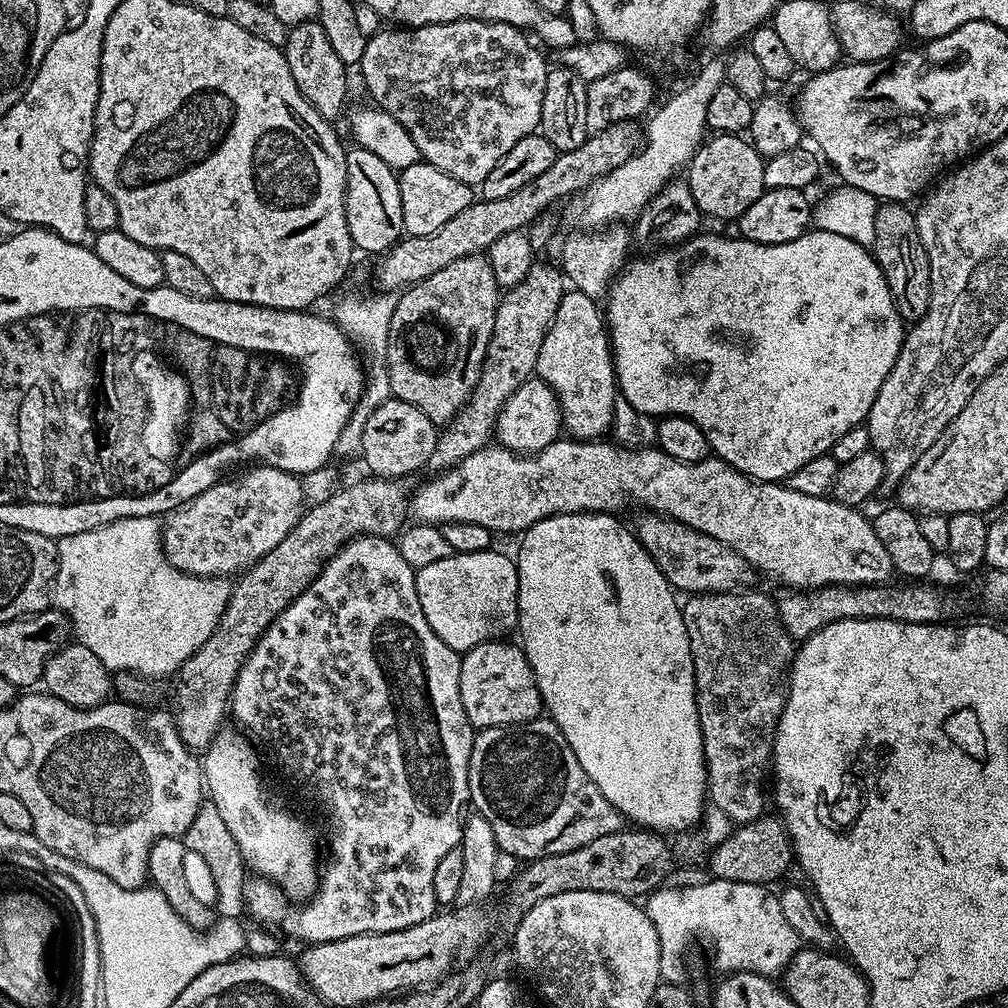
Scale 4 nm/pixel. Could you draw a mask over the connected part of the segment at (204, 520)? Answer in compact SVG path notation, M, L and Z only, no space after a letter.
M252 466L249 472L241 474L237 480L221 479L214 486L210 486L202 494L198 494L183 508L176 509L163 521L162 524L162 543L164 545L164 557L171 562L180 572L189 572L191 576L207 576L209 578L228 578L231 572L235 574L243 573L252 567L257 560L261 560L270 550L274 550L274 546L278 546L278 542L282 542L282 538L286 538L286 534L290 534L290 530L300 520L302 515L302 507L300 508L300 492L302 496L302 484L300 484L295 475L290 472L283 472L277 468L266 468L263 466Z

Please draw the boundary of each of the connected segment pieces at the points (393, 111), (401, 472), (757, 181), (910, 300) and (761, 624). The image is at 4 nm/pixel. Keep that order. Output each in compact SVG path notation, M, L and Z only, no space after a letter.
M467 18L421 28L400 26L392 31L396 32L369 35L364 46L358 71L372 99L369 101L407 130L423 163L432 164L458 182L479 186L517 142L539 127L541 89L528 81L532 52L525 33L512 24Z
M391 398L378 406L366 418L365 428L361 432L361 446L358 453L359 459L364 459L364 464L369 468L371 475L376 478L408 478L411 472L416 472L419 468L423 469L428 463L428 458L438 435L437 425L418 406L410 406L410 402Z
M716 134L705 139L697 147L692 159L686 165L688 172L687 195L696 203L697 210L705 217L713 216L716 220L735 221L736 217L742 215L746 206L754 202L766 191L764 186L764 162L765 157L758 155L756 149L745 137L740 134Z
M888 202L877 207L874 230L874 259L884 272L884 281L896 303L896 313L905 322L915 322L924 317L930 298L928 281L928 252L922 246L920 235L911 211L903 208L903 203Z
M756 591L692 594L682 604L694 658L706 792L733 822L765 815L764 768L766 772L770 764L772 737L786 699L782 685L794 655L792 637L773 618L773 601Z

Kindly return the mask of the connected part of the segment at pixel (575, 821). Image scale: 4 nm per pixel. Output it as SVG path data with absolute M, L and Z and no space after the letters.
M509 726L507 728L481 728L479 731L475 733L476 737L471 737L470 740L470 747L468 750L468 770L466 773L466 785L468 784L468 796L470 799L472 799L472 804L474 807L475 815L479 816L481 819L485 820L486 823L488 823L488 829L492 831L494 834L494 842L496 843L497 849L501 853L504 852L508 856L513 856L516 860L524 860L523 862L531 862L533 860L541 860L544 856L549 856L550 854L562 854L564 852L569 852L570 850L578 850L582 846L586 846L590 842L594 842L594 838L602 838L606 834L610 834L611 832L618 832L621 831L622 828L622 817L619 812L616 811L615 808L612 808L608 802L606 802L604 796L600 793L598 789L594 787L593 784L588 783L588 776L587 774L582 770L582 766L578 762L576 758L574 758L574 754L568 749L566 746L561 746L559 743L551 744L550 741L547 740L544 736L539 736L536 732L524 732L528 730L521 730L519 727L516 726Z

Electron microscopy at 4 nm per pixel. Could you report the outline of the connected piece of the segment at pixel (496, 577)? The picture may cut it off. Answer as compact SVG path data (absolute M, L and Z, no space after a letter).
M491 548L486 551L452 553L429 566L417 569L415 573L412 590L413 593L416 592L419 615L428 623L433 634L442 638L442 642L446 642L446 646L453 648L457 654L466 653L479 644L504 638L511 628L513 631L517 627L516 563L511 555L506 556L496 551L497 549Z

